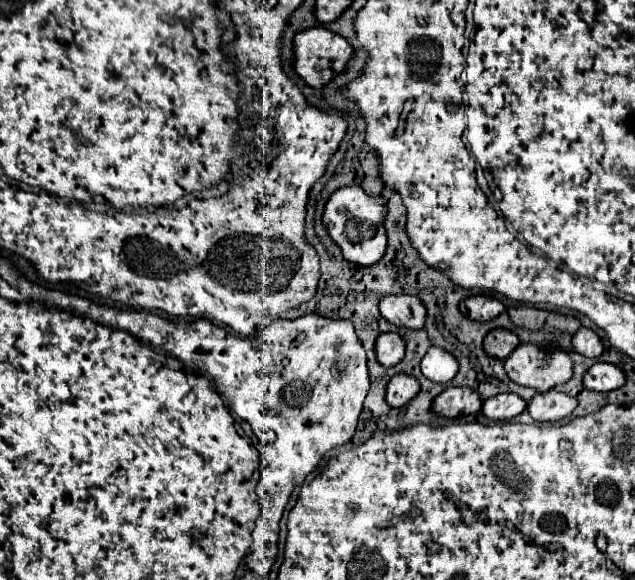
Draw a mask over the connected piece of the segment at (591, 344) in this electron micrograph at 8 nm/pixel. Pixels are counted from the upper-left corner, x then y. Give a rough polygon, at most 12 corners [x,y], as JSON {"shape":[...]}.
{"shape":[[580,328],[572,338],[574,350],[586,358],[604,352],[600,336]]}

